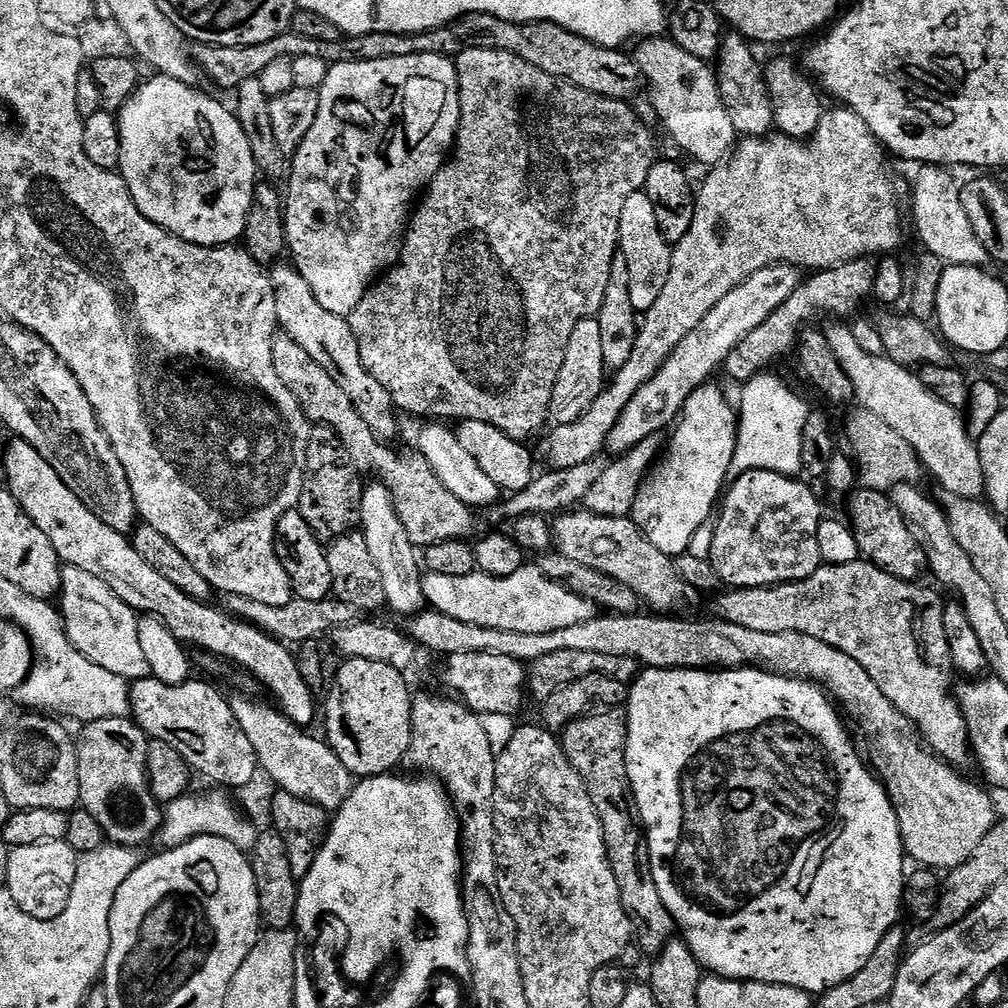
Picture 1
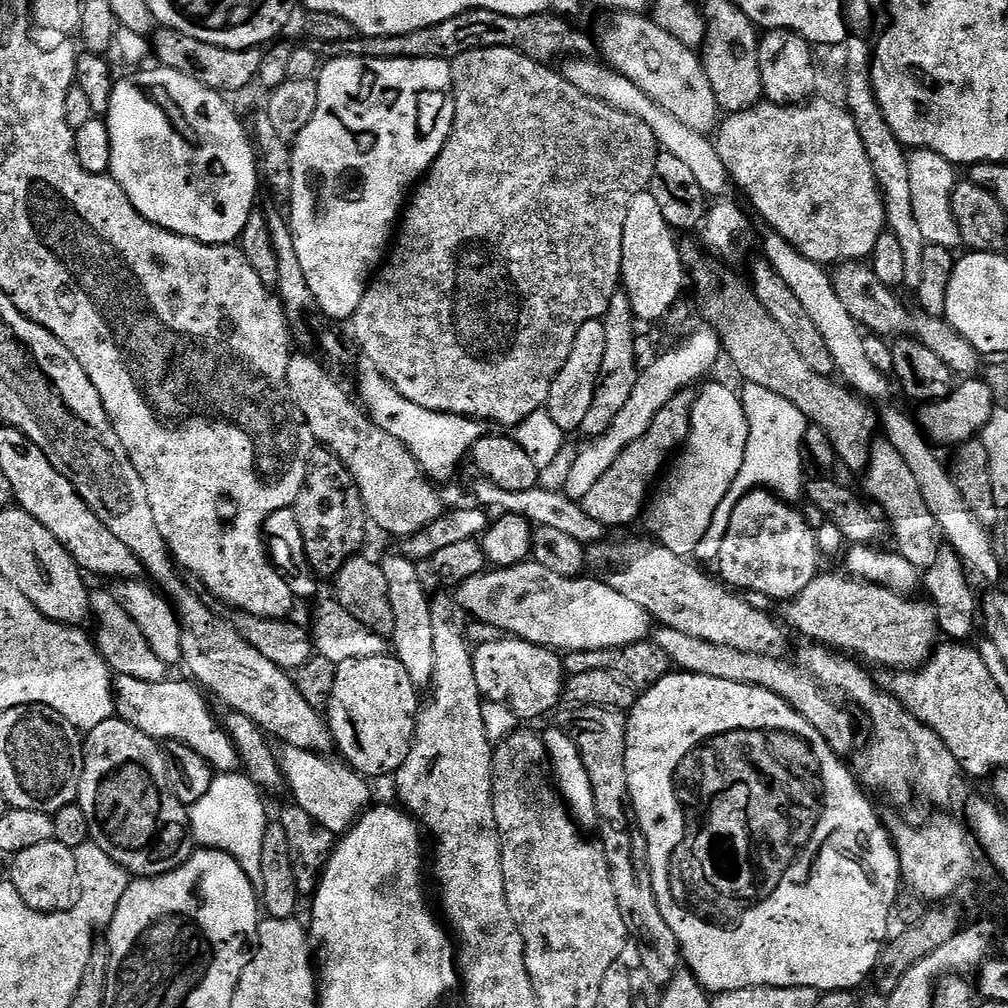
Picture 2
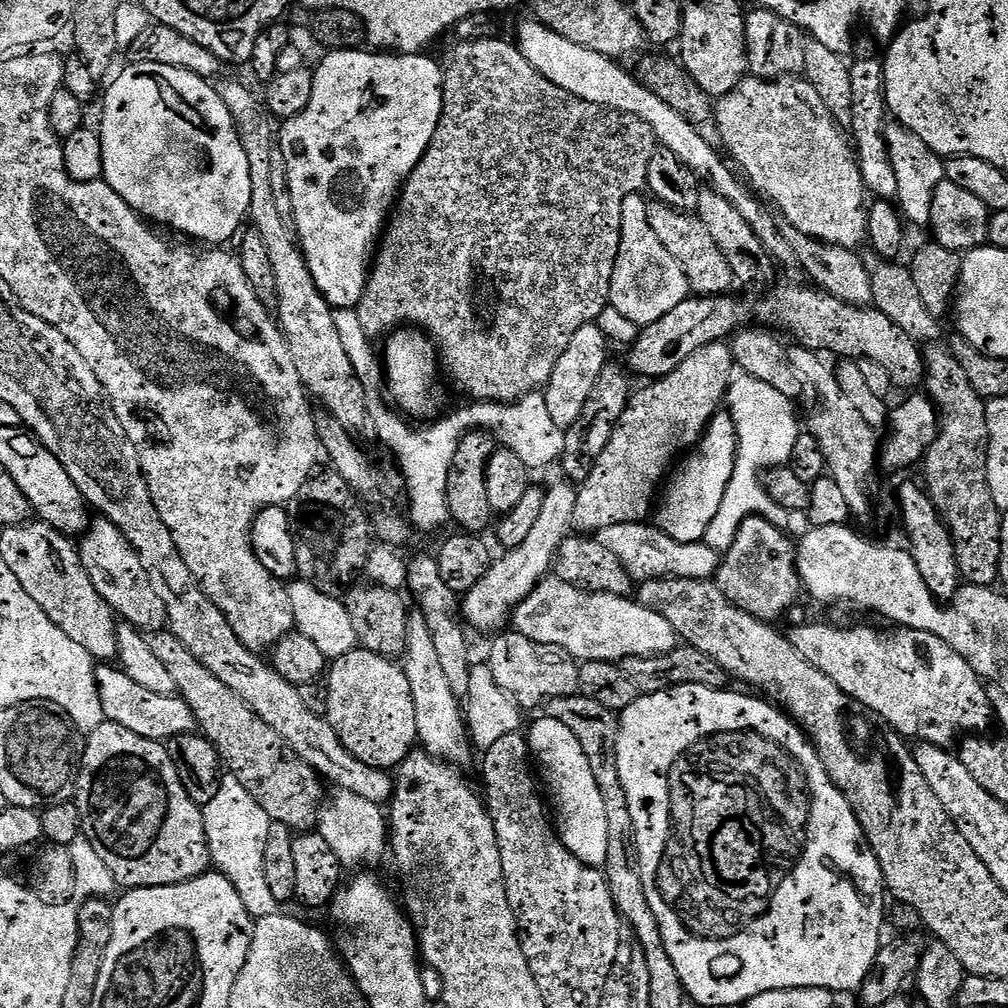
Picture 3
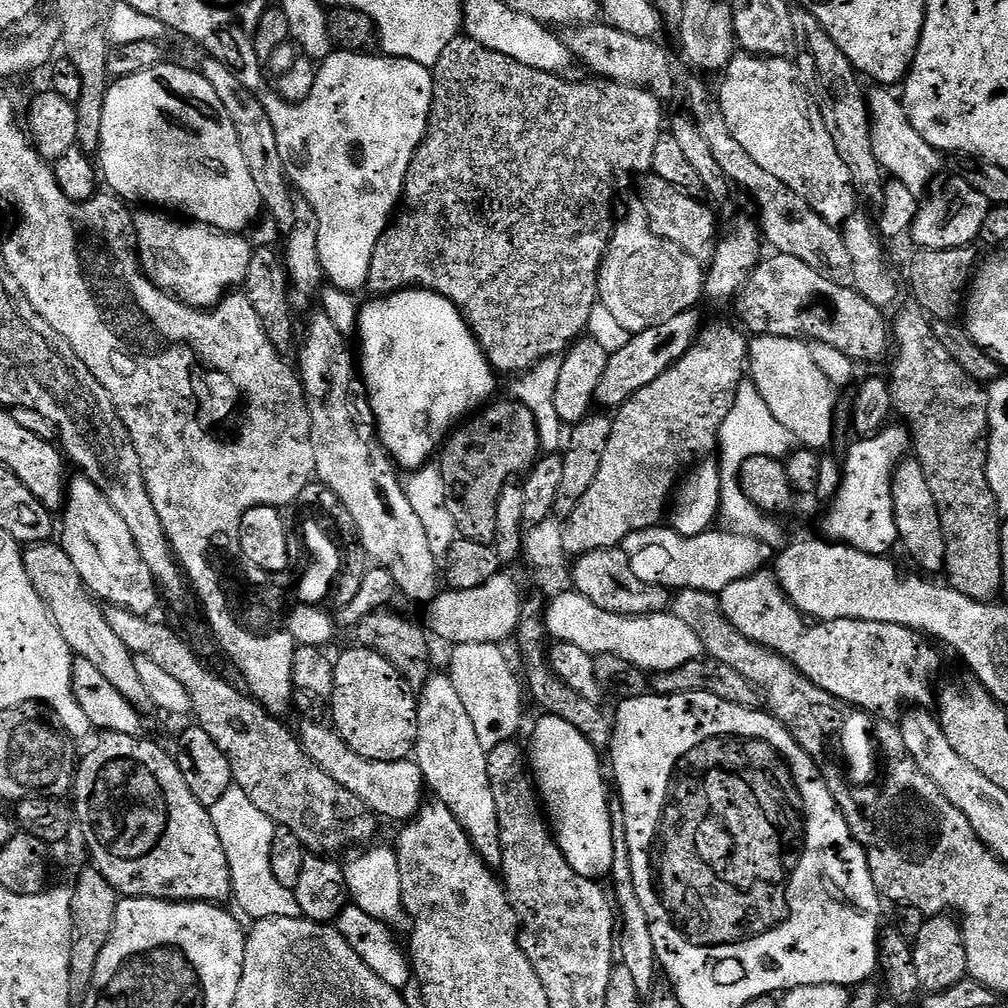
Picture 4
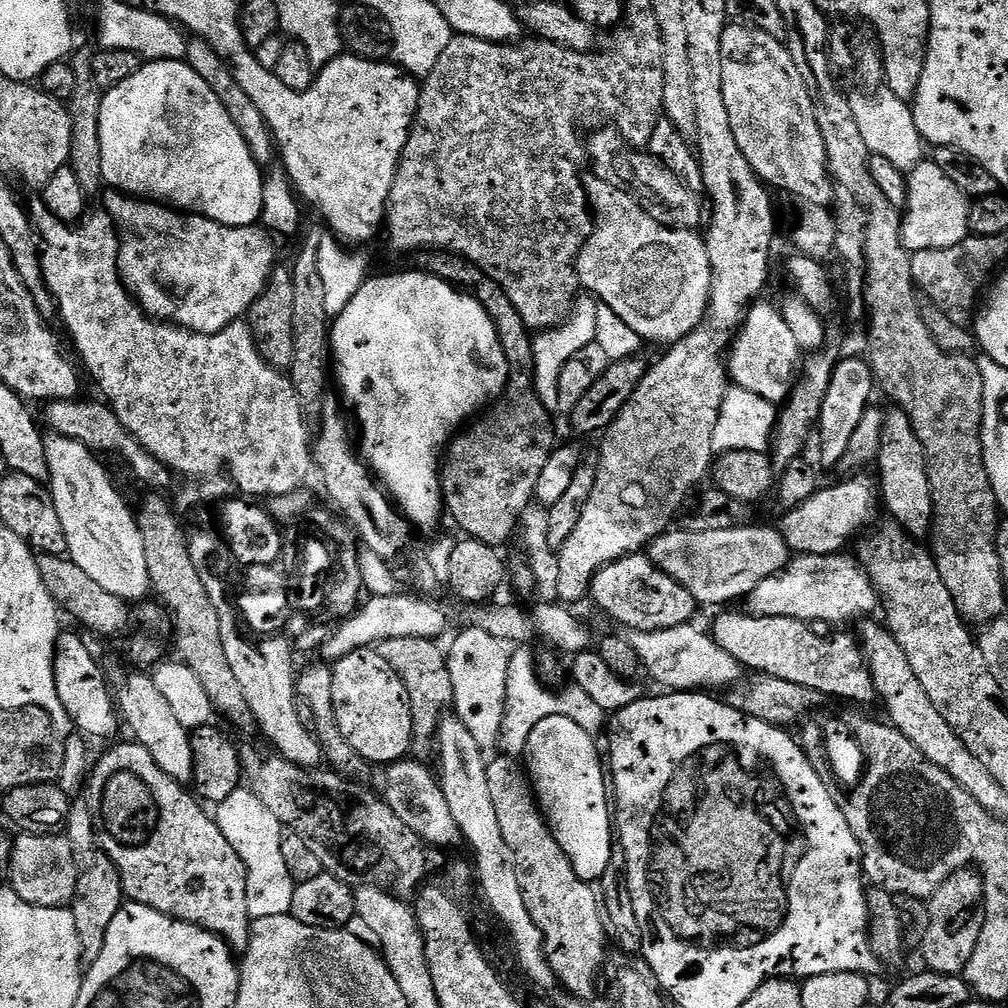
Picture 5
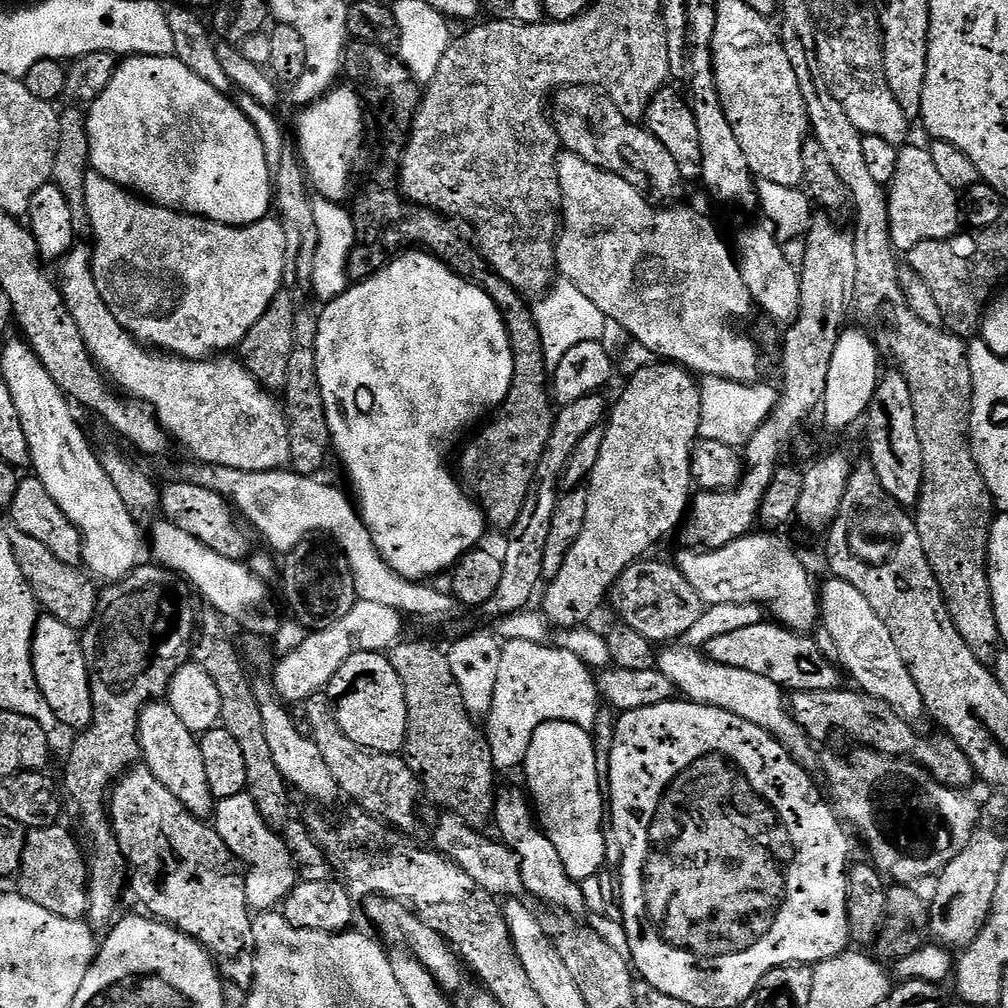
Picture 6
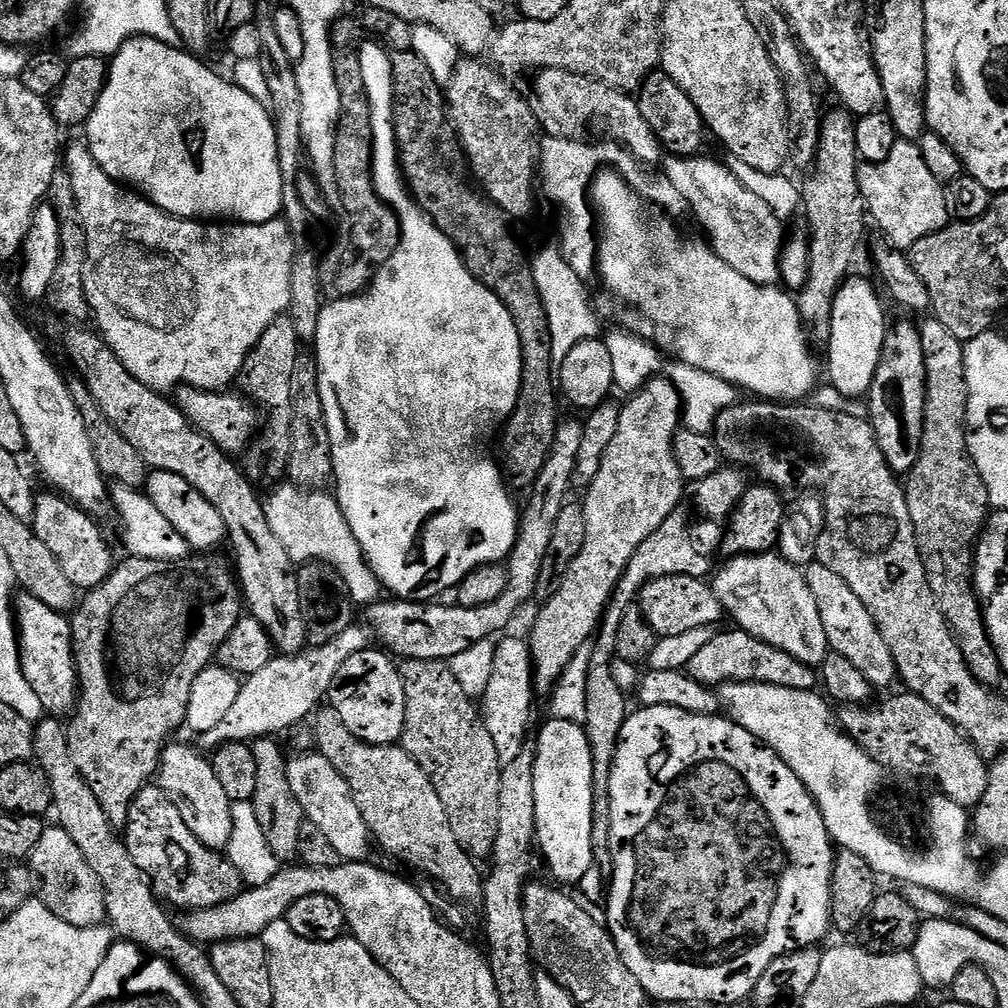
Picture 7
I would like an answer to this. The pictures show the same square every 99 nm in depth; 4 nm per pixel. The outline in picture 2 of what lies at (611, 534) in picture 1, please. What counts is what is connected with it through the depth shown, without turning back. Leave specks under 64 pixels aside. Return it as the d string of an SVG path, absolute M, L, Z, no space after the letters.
M624 536L621 540L605 538L591 545L586 560L591 571L592 568L596 571L593 572L595 579L642 606L657 625L690 634L690 638L702 638L702 642L730 646L746 654L780 656L783 653L785 629L779 623L776 625L762 609L755 608L748 601L751 599L737 594L715 575L707 576L700 569L703 567L689 557L666 550L655 539L647 539L640 536Z

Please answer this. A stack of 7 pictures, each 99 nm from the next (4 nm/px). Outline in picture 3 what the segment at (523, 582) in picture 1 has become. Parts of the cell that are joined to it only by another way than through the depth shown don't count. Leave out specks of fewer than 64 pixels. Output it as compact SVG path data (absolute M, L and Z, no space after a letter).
M555 578L544 580L516 607L514 628L526 638L534 638L534 642L562 646L578 662L657 656L678 646L674 626L662 614L642 606L639 599L578 590Z

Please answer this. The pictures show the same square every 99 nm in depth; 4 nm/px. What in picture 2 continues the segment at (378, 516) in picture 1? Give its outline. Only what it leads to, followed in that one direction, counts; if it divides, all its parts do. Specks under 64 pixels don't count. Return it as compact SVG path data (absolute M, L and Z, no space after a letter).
M404 555L386 557L382 567L390 586L390 604L394 606L394 630L390 637L394 655L406 666L406 674L410 674L410 682L414 682L416 689L427 689L434 674L434 618L430 592L424 589L424 580L416 569L419 567Z

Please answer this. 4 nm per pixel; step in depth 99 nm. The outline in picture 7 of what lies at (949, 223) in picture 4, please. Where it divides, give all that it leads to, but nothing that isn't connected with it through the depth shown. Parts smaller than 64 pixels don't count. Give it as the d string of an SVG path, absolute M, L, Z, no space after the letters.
M897 139L886 162L861 163L858 182L871 223L873 220L884 231L881 232L883 239L894 248L911 250L914 242L942 231L950 223L945 185L940 184L934 174L930 174L919 143Z

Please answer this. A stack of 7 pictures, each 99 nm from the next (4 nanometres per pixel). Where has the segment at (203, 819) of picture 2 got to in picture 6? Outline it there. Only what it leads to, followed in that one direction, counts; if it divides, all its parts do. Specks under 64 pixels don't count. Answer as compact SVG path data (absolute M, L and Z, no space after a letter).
M245 792L219 801L214 808L214 827L226 846L246 865L244 889L249 907L256 912L275 909L298 882L298 873L283 837L261 818L257 804Z

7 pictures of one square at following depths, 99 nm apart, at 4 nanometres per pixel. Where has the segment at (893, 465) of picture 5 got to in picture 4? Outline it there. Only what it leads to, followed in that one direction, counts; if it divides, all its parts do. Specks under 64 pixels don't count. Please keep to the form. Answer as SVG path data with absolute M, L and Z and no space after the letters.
M905 458L896 465L892 476L892 490L894 502L894 520L897 523L897 534L899 543L904 544L904 548L908 551L908 556L917 564L919 571L924 574L932 574L928 572L943 573L944 563L946 562L946 546L945 538L940 529L940 511L934 502L934 494L930 494L930 486L926 486L926 474L922 470L919 460L915 458Z

